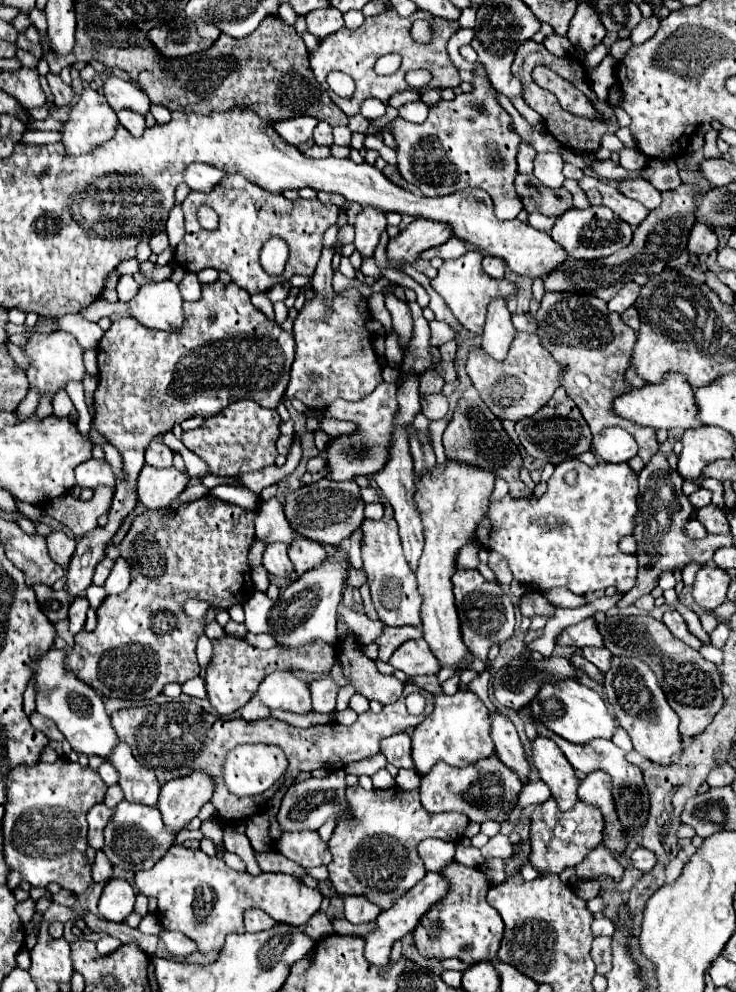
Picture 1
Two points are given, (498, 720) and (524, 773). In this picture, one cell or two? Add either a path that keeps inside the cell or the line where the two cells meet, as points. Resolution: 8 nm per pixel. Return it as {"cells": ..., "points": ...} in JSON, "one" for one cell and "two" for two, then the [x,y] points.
{"cells":"one","points":[[504,740],[517,754]]}

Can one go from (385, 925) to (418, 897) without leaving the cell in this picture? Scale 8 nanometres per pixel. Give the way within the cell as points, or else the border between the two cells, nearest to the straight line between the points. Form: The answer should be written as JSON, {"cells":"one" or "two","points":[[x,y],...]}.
{"cells":"one","points":[[385,923],[397,916]]}

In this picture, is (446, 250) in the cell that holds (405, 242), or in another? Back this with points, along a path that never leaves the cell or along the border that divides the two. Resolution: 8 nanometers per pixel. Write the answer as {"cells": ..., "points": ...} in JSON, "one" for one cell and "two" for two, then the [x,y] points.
{"cells":"two","points":[[419,258],[423,252],[438,247],[438,245],[446,243],[446,241],[455,236]]}

